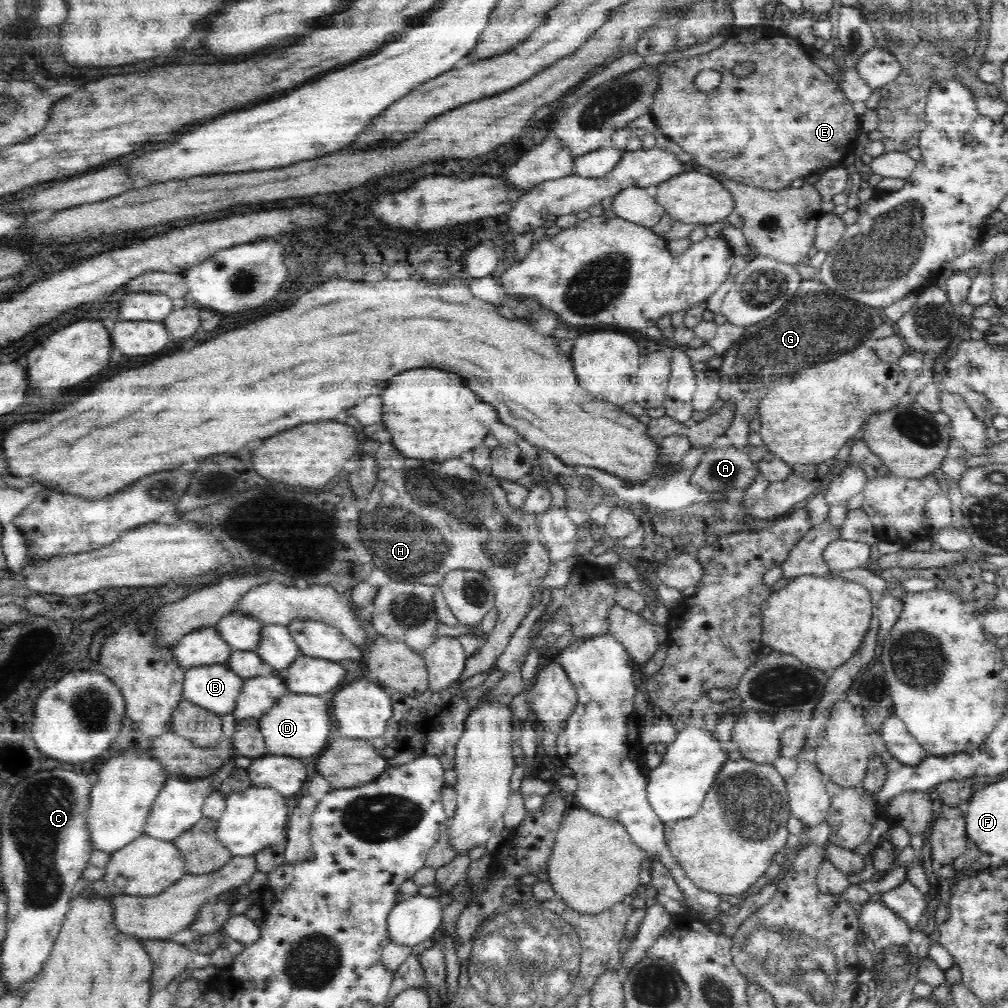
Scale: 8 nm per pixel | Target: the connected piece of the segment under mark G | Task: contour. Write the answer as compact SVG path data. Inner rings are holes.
M803 280L791 302L766 320L747 326L744 334L722 354L724 363L718 372L720 394L708 410L694 411L690 422L704 421L716 410L730 404L733 406L733 419L726 435L732 446L747 447L751 431L748 426L757 414L759 401L768 396L766 390L776 386L776 382L784 382L788 376L794 378L806 368L839 358L840 354L847 354L868 343L872 330L882 324L880 313L878 307L834 295L820 281Z

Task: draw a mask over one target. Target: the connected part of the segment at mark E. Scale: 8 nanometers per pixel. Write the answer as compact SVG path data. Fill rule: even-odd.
M730 33L730 37L724 41L718 48L700 55L690 57L689 59L681 59L672 62L662 74L660 74L660 82L658 82L658 90L654 94L654 102L652 102L652 108L650 113L654 117L656 124L660 127L660 130L665 136L674 140L684 152L692 154L693 164L692 166L704 169L705 171L715 171L725 174L730 180L742 183L750 186L751 184L766 190L777 191L782 188L790 187L790 184L796 178L803 178L808 176L813 171L819 168L828 168L828 166L839 166L844 158L852 153L857 146L858 131L861 128L860 117L856 115L852 102L846 98L846 95L839 89L837 81L834 81L829 77L820 67L813 62L810 62L806 56L804 56L804 50L800 48L801 43L794 37L788 35L776 36L776 38L764 38L764 40L758 40L758 42L750 42L748 40L748 34L746 38L742 40L742 36L734 36ZM754 62L756 70L744 78L738 78L732 74L732 68L738 63ZM702 70L717 70L721 74L721 82L719 86L710 92L700 91L694 84L694 78Z

